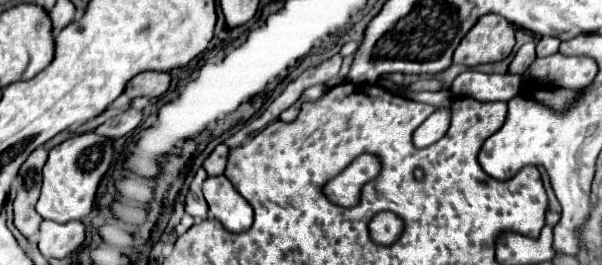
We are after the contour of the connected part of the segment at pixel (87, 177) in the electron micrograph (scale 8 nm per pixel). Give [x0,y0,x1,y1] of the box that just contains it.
[37,131,113,223]

